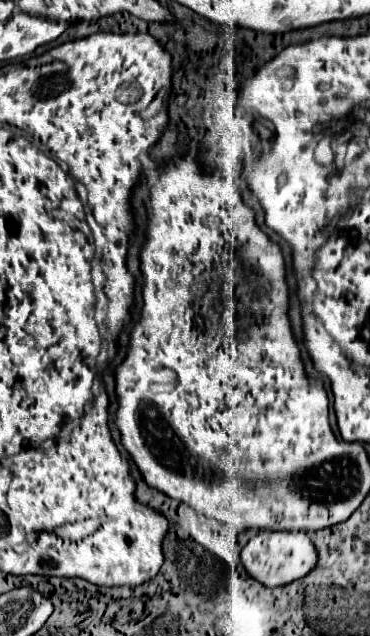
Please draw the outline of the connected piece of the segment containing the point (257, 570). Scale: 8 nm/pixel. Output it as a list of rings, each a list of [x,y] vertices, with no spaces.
[[[259,532],[247,542],[247,546],[241,552],[241,562],[245,570],[269,588],[285,586],[293,580],[307,576],[317,566],[317,560],[319,556],[315,544],[305,532]]]

